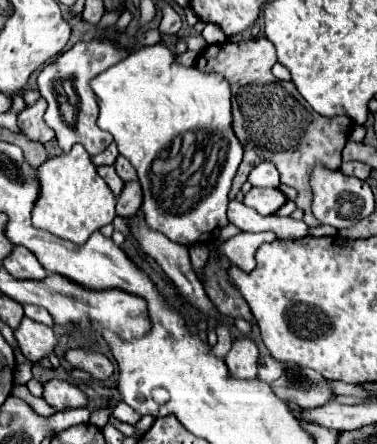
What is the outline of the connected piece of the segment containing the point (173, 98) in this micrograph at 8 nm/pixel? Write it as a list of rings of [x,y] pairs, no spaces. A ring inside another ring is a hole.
[[[164,44],[146,46],[130,52],[124,60],[110,66],[90,80],[100,108],[98,126],[108,130],[124,158],[132,162],[144,190],[144,218],[148,226],[162,232],[172,242],[196,244],[216,240],[220,228],[228,224],[228,192],[232,178],[242,162],[244,148],[232,130],[232,92],[224,76],[182,66],[176,54]]]

